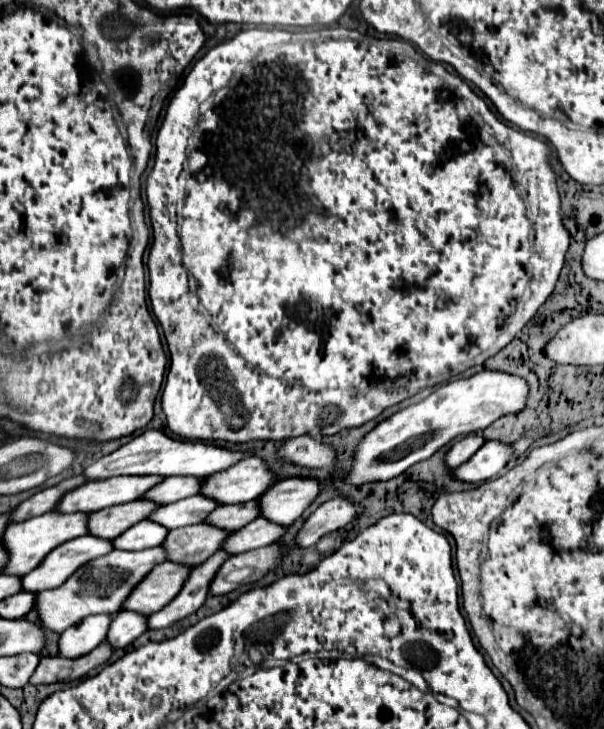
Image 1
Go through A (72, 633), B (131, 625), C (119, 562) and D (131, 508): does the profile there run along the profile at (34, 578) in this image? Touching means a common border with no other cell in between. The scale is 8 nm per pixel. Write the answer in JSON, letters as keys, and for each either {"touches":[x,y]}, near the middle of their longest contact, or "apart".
{"A":"apart","B":"apart","C":{"touches":[74,572]},"D":{"touches":[100,537]}}

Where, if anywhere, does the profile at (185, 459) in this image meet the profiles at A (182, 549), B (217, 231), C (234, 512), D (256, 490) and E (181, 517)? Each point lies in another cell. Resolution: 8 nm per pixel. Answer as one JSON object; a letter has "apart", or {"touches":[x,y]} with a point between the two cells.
{"A":"apart","B":{"touches":[195,440]},"C":"apart","D":{"touches":[230,466]},"E":"apart"}

